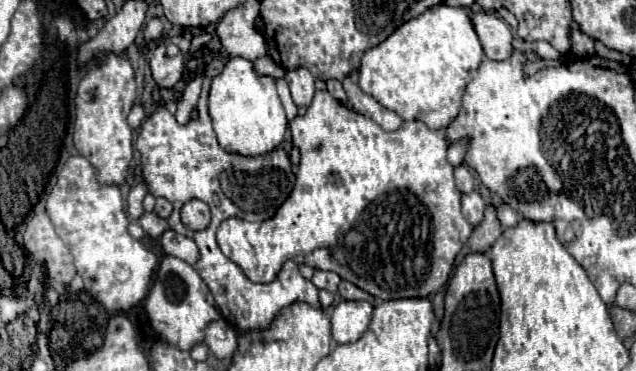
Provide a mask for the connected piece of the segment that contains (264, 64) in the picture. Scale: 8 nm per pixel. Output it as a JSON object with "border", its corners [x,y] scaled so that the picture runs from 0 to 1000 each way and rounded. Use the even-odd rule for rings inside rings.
{"border":[[[410,151],[410,156],[398,162],[398,183],[404,183],[404,194],[410,194],[410,205],[429,205],[429,216],[442,210],[442,183],[423,151]]]}

